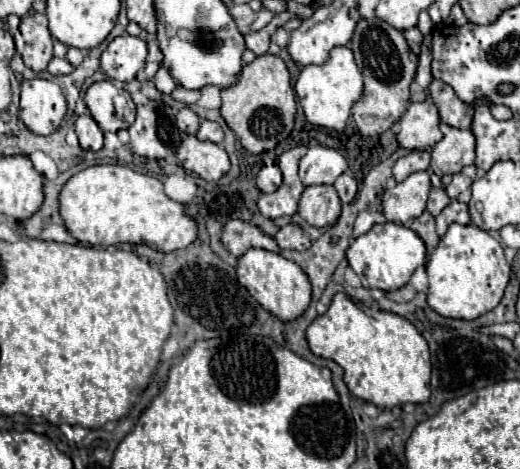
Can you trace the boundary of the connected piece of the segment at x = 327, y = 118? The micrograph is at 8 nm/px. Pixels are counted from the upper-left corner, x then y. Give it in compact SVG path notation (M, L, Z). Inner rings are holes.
M338 46L330 50L330 58L324 64L306 66L298 76L296 94L310 124L330 130L344 130L352 104L362 96L362 74L354 62L352 50L348 46Z

